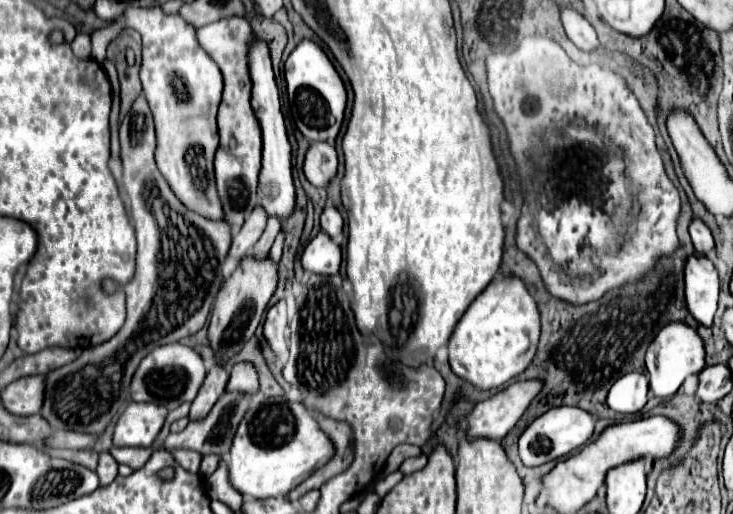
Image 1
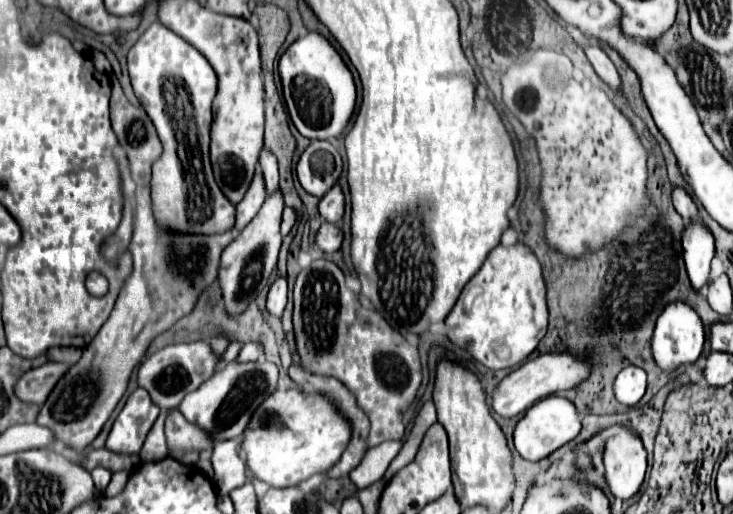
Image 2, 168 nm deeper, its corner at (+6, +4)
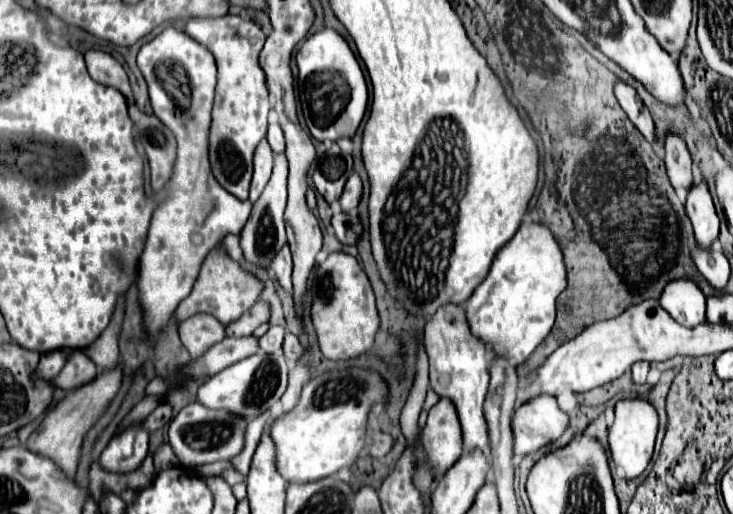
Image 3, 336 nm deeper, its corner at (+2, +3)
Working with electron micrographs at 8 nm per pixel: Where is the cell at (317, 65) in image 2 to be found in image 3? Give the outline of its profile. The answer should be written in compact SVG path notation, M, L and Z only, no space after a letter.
M326 27L310 35L302 43L296 55L296 63L300 69L298 97L312 137L318 141L336 141L340 137L352 137L366 113L368 89L362 69L346 39L334 29Z

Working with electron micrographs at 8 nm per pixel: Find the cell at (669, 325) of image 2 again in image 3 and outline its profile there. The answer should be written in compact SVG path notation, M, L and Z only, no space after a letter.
M690 279L668 281L660 295L660 305L684 327L694 327L706 319L706 297Z

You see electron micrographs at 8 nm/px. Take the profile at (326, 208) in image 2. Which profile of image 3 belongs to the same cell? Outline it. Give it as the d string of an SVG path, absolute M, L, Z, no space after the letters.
M352 173L346 181L346 187L344 187L344 193L340 197L340 205L342 205L342 211L350 211L350 209L356 209L358 203L360 203L360 197L362 197L362 179L358 173Z

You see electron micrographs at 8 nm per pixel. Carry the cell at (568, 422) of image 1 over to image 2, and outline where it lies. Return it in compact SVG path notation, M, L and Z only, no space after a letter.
M548 396L540 402L536 402L524 414L524 418L516 424L514 446L516 446L516 450L522 458L536 462L536 460L542 460L542 458L550 456L554 450L568 444L570 440L574 440L580 434L580 430L582 430L582 422L580 422L580 416L576 412L576 406L566 398Z

